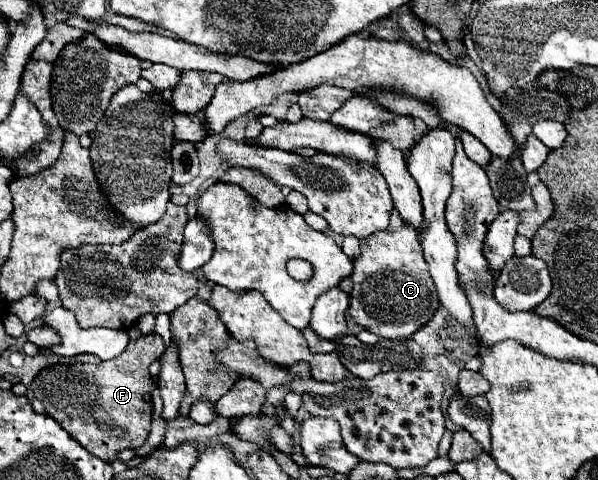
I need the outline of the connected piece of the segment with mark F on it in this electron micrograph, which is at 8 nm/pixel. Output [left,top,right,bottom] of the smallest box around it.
[31,335,165,461]

